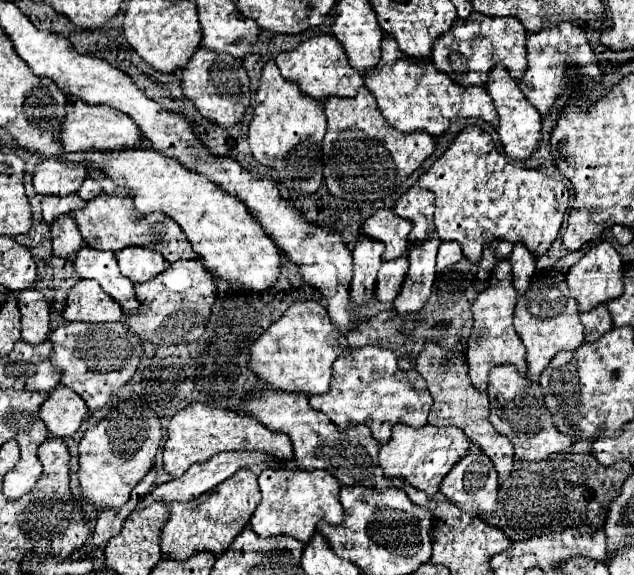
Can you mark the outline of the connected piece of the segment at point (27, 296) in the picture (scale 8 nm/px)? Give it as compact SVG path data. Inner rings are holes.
M36 288L18 292L18 308L22 314L22 340L36 346L48 338L48 302Z

